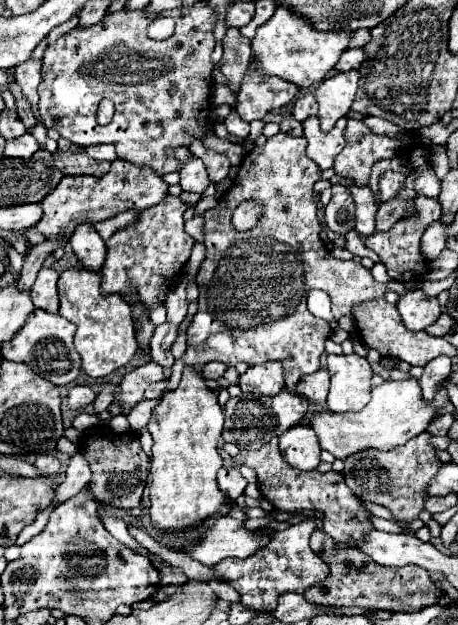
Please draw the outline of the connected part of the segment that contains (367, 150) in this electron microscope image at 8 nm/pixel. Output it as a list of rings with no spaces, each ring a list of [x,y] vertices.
[[[348,119],[346,147],[334,161],[334,171],[340,177],[350,177],[356,185],[366,187],[370,177],[370,167],[380,159],[394,159],[400,151],[414,149],[414,137],[408,137],[408,143],[400,137],[376,135],[362,121]]]

